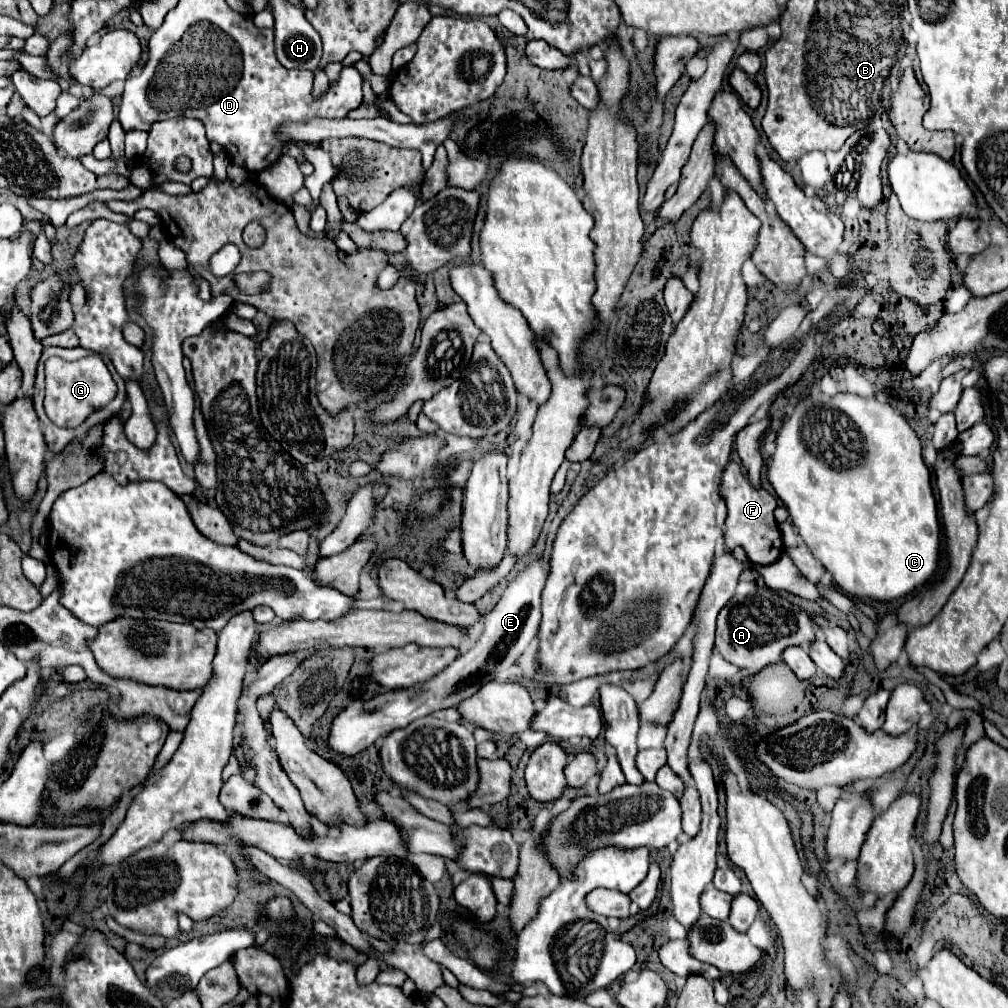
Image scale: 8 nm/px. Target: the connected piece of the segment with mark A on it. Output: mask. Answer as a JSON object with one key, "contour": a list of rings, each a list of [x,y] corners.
{"contour":[[[762,589],[752,597],[732,599],[718,615],[716,623],[716,649],[718,653],[734,663],[738,669],[748,671],[748,675],[758,673],[770,663],[782,659],[782,651],[790,645],[804,645],[814,641],[814,621],[812,617],[786,601],[778,591]]]}

